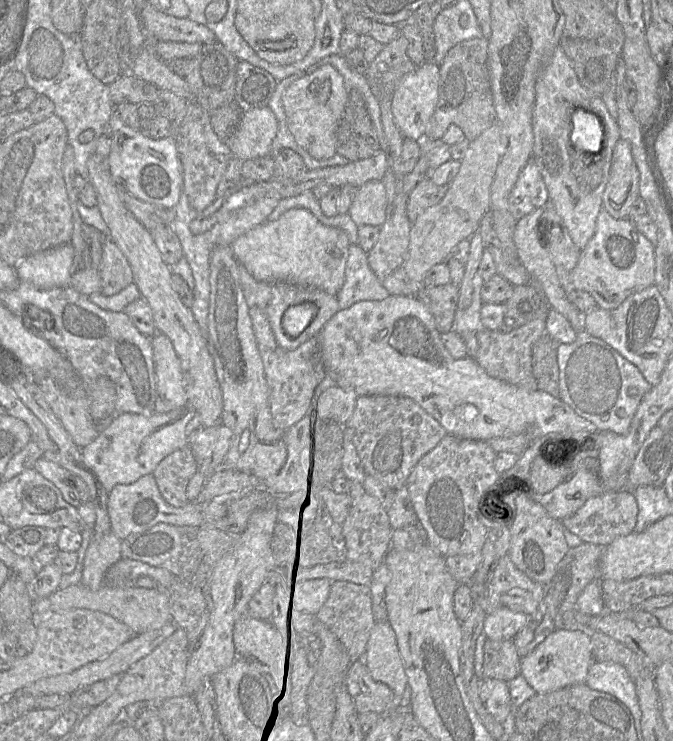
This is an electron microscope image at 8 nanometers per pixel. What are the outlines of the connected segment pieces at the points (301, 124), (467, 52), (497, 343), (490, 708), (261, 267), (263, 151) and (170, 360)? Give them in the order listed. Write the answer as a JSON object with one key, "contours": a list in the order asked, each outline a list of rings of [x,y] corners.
{"contours":[[[[325,64],[292,82],[284,91],[282,104],[287,125],[300,147],[317,160],[336,154],[336,132],[348,100],[344,79],[334,65]]],[[[482,36],[462,41],[446,54],[440,68],[438,100],[426,127],[426,140],[443,138],[451,125],[458,125],[465,137],[474,140],[498,123],[487,68],[488,38]]],[[[547,316],[536,318],[511,331],[479,331],[479,347],[473,358],[493,378],[527,389],[538,389],[532,372],[532,346],[546,333],[546,319]]],[[[479,679],[480,696],[487,711],[503,723],[509,721],[514,708],[509,694],[509,683],[498,679]]],[[[293,208],[276,220],[266,219],[240,235],[231,249],[239,265],[257,281],[286,282],[337,295],[345,281],[350,245],[343,230],[324,225],[306,209]]],[[[268,107],[245,110],[231,136],[225,139],[233,155],[253,160],[268,155],[278,130],[278,121]]],[[[155,333],[150,339],[154,371],[155,398],[146,413],[166,413],[187,405],[185,377],[171,341],[163,334]]]]}

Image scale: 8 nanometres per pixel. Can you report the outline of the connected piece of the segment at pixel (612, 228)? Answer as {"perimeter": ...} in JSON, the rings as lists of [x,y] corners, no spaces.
{"perimeter":[[[602,209],[596,220],[594,235],[580,250],[570,281],[576,289],[590,293],[598,307],[616,308],[631,294],[654,285],[655,246],[636,229],[632,219],[617,219]]]}

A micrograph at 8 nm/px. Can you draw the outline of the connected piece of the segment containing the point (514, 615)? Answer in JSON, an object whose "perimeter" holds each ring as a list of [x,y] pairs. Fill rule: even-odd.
{"perimeter":[[[502,607],[486,614],[483,631],[488,639],[509,640],[516,636],[528,620],[526,614]]]}

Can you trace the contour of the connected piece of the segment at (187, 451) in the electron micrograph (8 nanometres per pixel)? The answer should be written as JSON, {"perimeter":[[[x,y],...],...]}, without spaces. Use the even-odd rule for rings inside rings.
{"perimeter":[[[186,446],[164,457],[151,475],[162,498],[173,506],[187,504],[186,487],[197,470],[191,449]]]}

